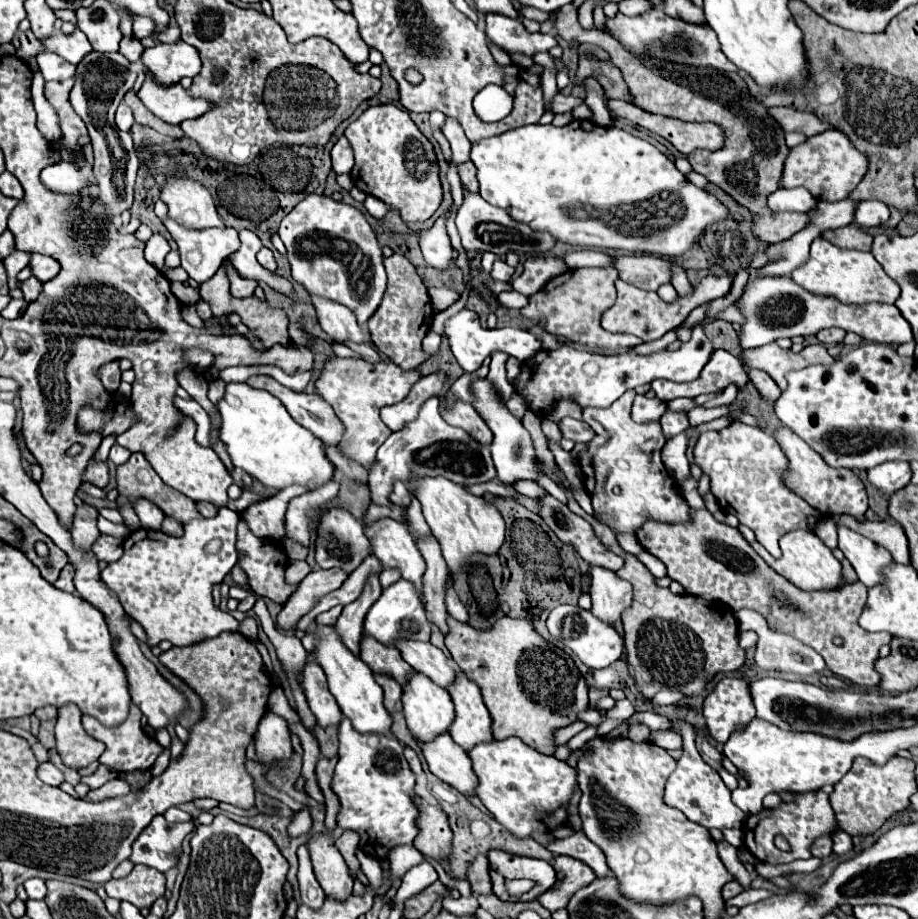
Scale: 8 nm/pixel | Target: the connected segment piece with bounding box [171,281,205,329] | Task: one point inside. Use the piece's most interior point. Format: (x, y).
(188, 297)

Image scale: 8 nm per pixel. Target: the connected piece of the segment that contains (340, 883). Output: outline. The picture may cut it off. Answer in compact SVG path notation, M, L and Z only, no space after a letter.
M319 833L309 837L307 849L313 863L313 873L325 891L335 899L345 899L353 891L353 879L349 875L349 867L341 857L335 841L327 833Z

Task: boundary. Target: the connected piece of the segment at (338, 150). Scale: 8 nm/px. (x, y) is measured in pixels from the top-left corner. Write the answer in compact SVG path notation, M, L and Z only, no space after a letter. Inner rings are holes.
M341 137L333 149L331 149L331 159L333 159L333 171L337 175L349 173L353 169L353 149L345 137Z

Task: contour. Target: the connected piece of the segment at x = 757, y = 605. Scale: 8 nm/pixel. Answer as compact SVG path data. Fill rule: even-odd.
M691 509L689 515L691 519L687 523L661 523L649 519L635 533L643 549L665 563L673 581L679 581L691 595L723 601L735 611L753 609L761 613L771 629L789 633L813 647L825 659L827 669L837 677L849 679L861 687L875 687L881 683L875 661L879 649L891 641L891 635L869 633L859 627L857 619L867 601L867 587L863 583L857 581L833 591L801 591L771 571L737 529L719 523L707 509ZM833 637L843 637L845 645L833 645Z

